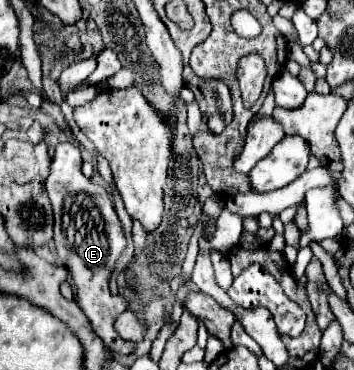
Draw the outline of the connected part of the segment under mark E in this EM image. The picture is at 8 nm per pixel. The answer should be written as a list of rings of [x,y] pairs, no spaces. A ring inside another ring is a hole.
[[[60,143],[56,147],[56,155],[52,159],[52,171],[46,179],[46,191],[54,209],[54,243],[56,253],[64,261],[66,269],[74,277],[78,285],[78,301],[84,315],[90,319],[94,333],[104,341],[106,347],[118,353],[132,353],[134,343],[124,341],[114,331],[114,319],[126,311],[126,299],[122,295],[112,295],[108,289],[110,273],[116,267],[116,259],[126,247],[126,239],[122,233],[120,219],[116,215],[114,203],[108,197],[106,189],[100,185],[92,185],[80,171],[82,157],[80,149],[72,143]]]

